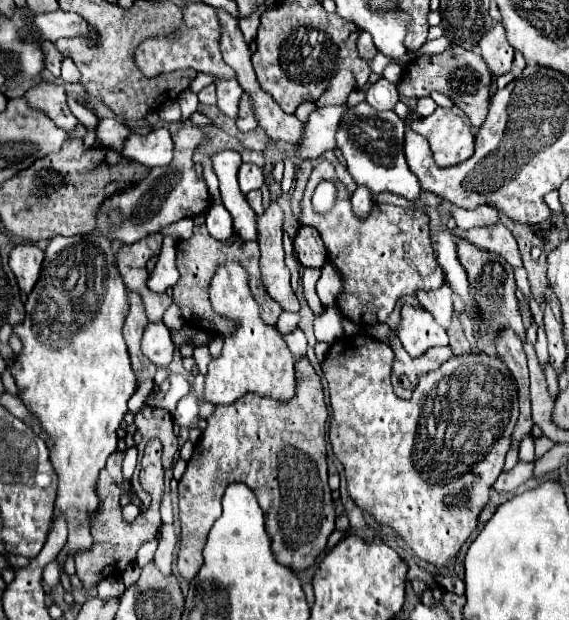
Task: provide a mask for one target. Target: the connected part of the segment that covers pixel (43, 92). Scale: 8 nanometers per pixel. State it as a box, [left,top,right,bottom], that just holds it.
[26,81,78,131]

